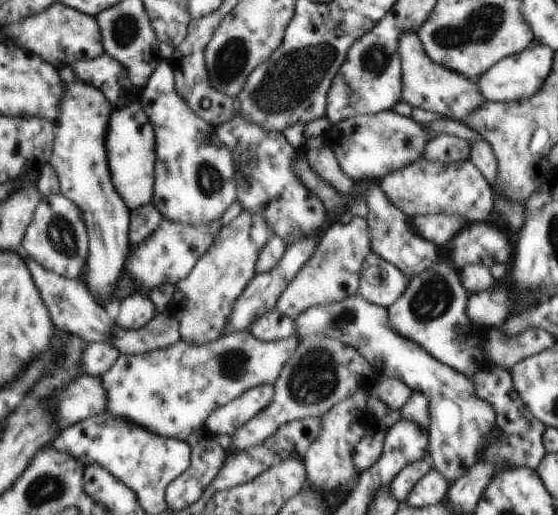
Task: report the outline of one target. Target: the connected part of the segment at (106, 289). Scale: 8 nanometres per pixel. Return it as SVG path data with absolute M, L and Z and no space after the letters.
M75 79L69 84L64 83L64 86L66 87L66 94L60 107L60 118L57 121L56 140L50 163L53 163L53 167L59 173L58 179L61 179L59 181L60 192L72 199L76 204L79 204L86 216L90 236L86 283L96 299L106 304L111 302L118 293L118 285L126 273L125 267L131 250L130 225L132 210L127 207L125 200L115 189L106 148L106 137L113 107L99 88L86 84L83 80Z

